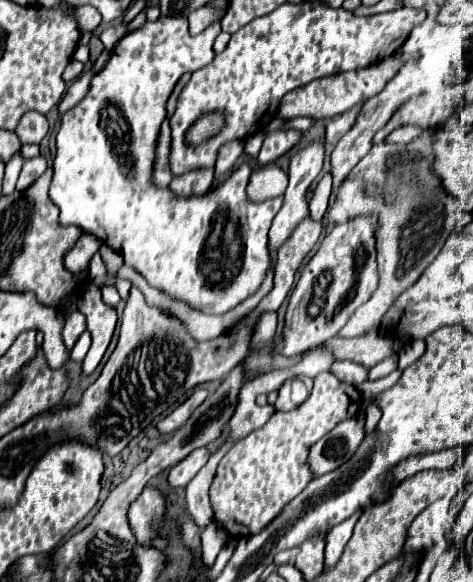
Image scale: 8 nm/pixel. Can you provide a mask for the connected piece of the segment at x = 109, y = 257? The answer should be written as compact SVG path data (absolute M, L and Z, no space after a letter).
M103 245L101 249L99 249L99 253L101 253L101 257L103 257L103 261L107 263L107 271L113 275L113 273L117 273L117 269L119 269L119 263L123 263L123 259L117 255L117 253L113 253L107 245Z

